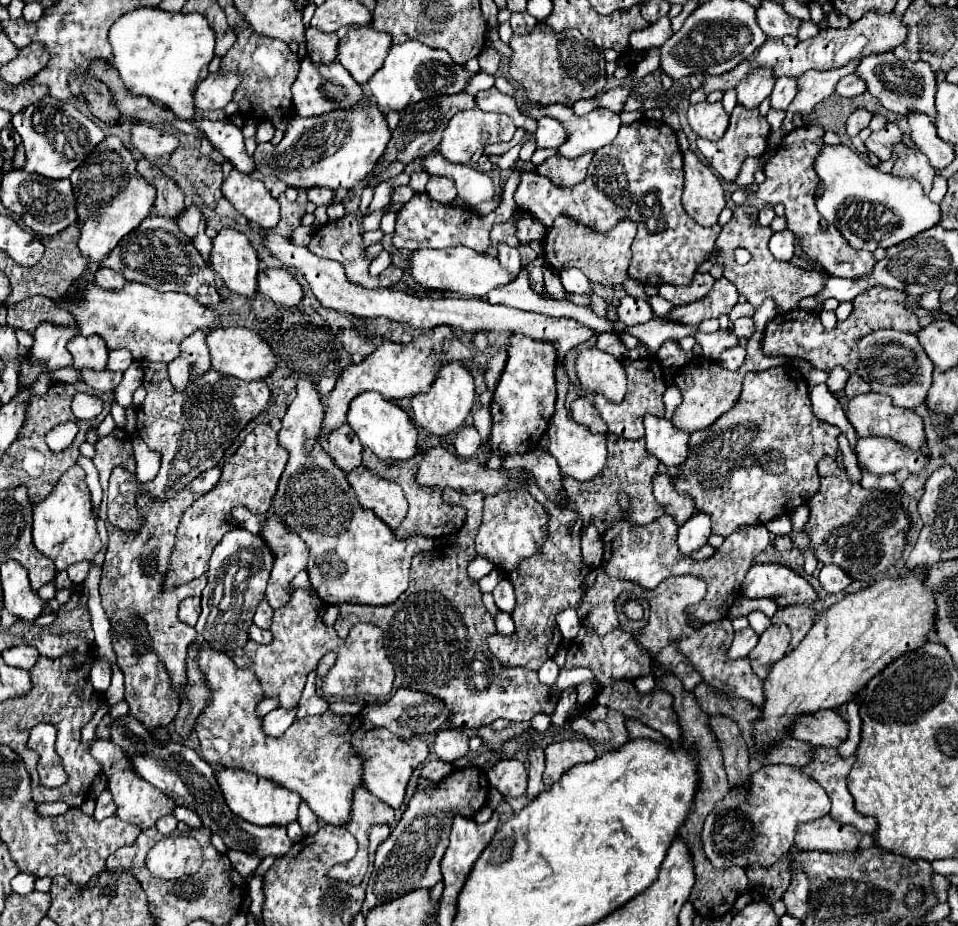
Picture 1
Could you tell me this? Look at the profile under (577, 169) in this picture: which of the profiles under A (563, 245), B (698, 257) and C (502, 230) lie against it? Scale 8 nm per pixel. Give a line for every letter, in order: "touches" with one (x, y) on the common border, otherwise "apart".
A: apart
B: touches (566, 187)
C: apart

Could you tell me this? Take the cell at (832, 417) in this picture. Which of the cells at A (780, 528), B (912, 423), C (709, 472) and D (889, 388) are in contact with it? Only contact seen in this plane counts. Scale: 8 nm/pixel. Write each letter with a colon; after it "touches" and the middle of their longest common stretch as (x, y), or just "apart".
A: apart
B: touches (850, 423)
C: touches (815, 414)
D: apart

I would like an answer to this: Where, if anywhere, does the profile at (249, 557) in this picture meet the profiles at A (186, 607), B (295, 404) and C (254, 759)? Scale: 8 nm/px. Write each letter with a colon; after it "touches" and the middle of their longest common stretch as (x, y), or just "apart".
A: touches (200, 611)
B: touches (249, 530)
C: touches (215, 649)

